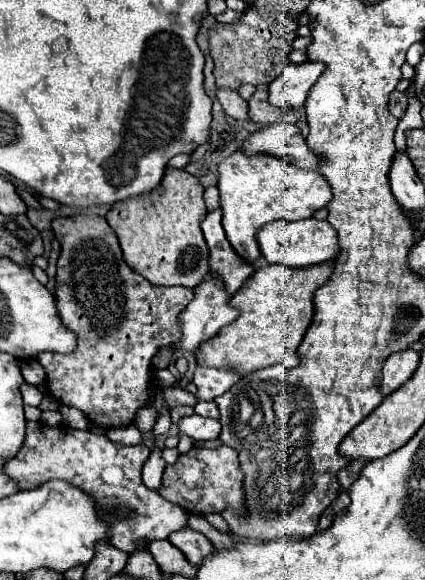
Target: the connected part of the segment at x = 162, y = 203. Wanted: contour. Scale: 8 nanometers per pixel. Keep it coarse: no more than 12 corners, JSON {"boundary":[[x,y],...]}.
{"boundary":[[167,170],[107,212],[123,258],[153,286],[209,272],[201,182]]}

